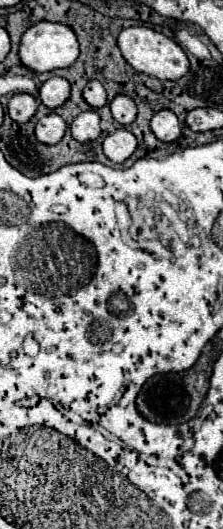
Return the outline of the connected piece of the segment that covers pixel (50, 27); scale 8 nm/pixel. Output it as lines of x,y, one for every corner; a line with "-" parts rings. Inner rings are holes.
38,22
28,28
20,40
20,60
34,72
68,68
78,58
76,34
54,22

